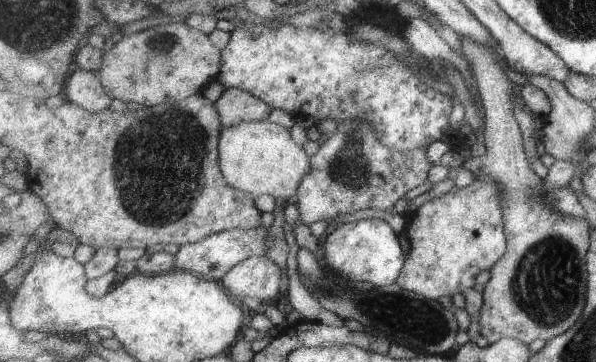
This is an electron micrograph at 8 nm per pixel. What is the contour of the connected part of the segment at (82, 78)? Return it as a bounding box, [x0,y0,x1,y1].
[64,68,112,113]

